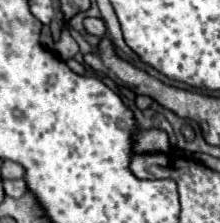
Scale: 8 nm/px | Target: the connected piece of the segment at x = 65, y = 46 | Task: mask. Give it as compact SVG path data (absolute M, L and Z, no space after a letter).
M63 28L61 40L55 44L55 52L57 52L59 58L63 58L63 60L69 60L69 58L73 58L73 56L79 52L77 42L73 40L73 36L71 36L71 32L69 32L67 28Z

